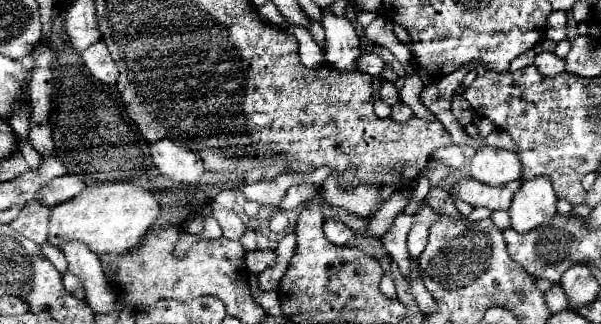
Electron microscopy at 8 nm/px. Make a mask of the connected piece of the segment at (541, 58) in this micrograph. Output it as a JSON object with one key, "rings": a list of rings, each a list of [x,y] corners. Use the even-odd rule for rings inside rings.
{"rings":[[[537,54],[535,66],[543,76],[555,76],[555,74],[565,70],[565,60],[555,56],[555,54]]]}

